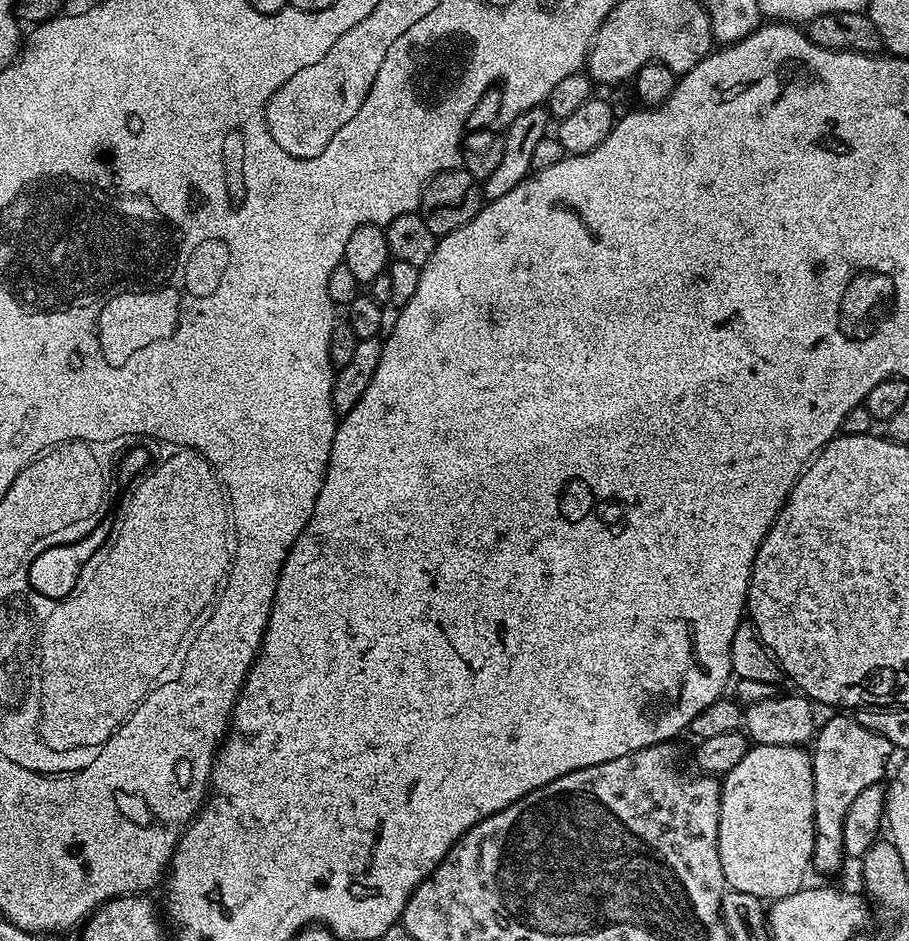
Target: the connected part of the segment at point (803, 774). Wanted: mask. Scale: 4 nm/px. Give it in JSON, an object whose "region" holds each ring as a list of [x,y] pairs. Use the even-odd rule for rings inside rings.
{"region":[[[752,744],[748,749],[746,758],[734,766],[722,778],[720,785],[720,817],[718,818],[718,858],[722,862],[724,883],[733,892],[754,894],[754,898],[765,902],[781,900],[805,887],[804,875],[810,872],[812,851],[814,850],[814,774],[812,773],[812,754],[807,747],[795,744],[794,746],[766,746],[765,744]]]}

